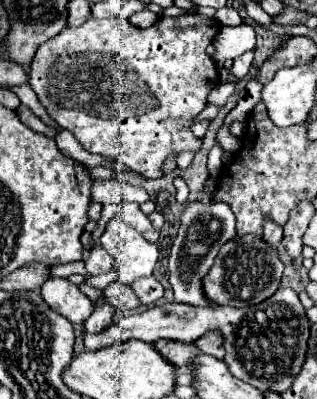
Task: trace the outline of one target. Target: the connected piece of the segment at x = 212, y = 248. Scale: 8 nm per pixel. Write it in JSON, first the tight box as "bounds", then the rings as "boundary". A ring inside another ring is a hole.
{"bounds":[168,199,236,305],"boundary":[[[196,199],[186,207],[186,211],[180,217],[180,229],[172,243],[170,263],[168,263],[170,285],[174,289],[176,301],[192,303],[192,305],[208,305],[208,299],[200,289],[200,279],[212,267],[218,249],[234,235],[236,235],[236,217],[226,203],[216,199],[214,201]]]}

